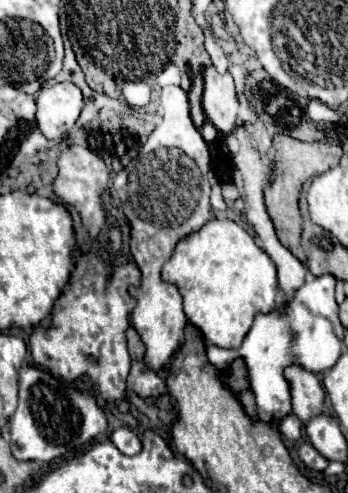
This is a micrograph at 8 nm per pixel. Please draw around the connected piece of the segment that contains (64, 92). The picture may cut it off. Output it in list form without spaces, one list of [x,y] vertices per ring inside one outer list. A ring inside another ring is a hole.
[[[71,82],[41,88],[37,96],[37,128],[49,140],[61,138],[83,110],[81,90]]]

